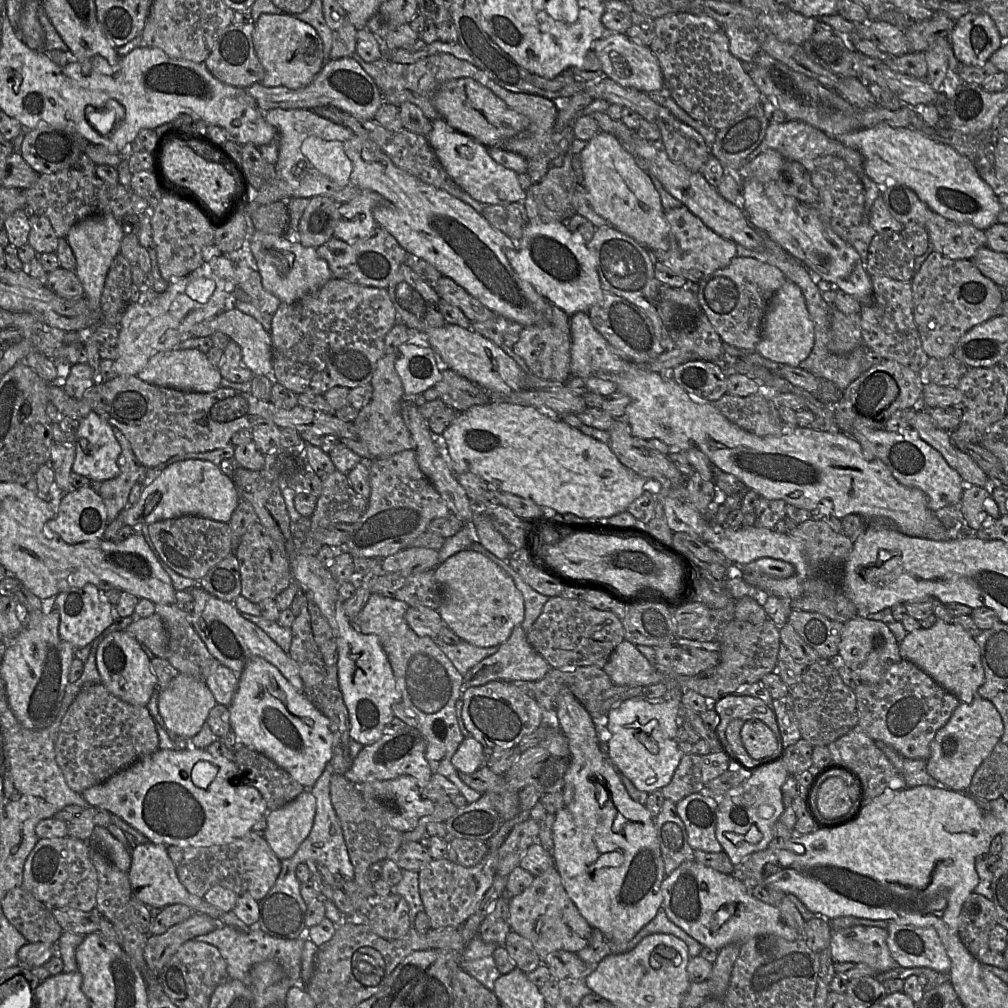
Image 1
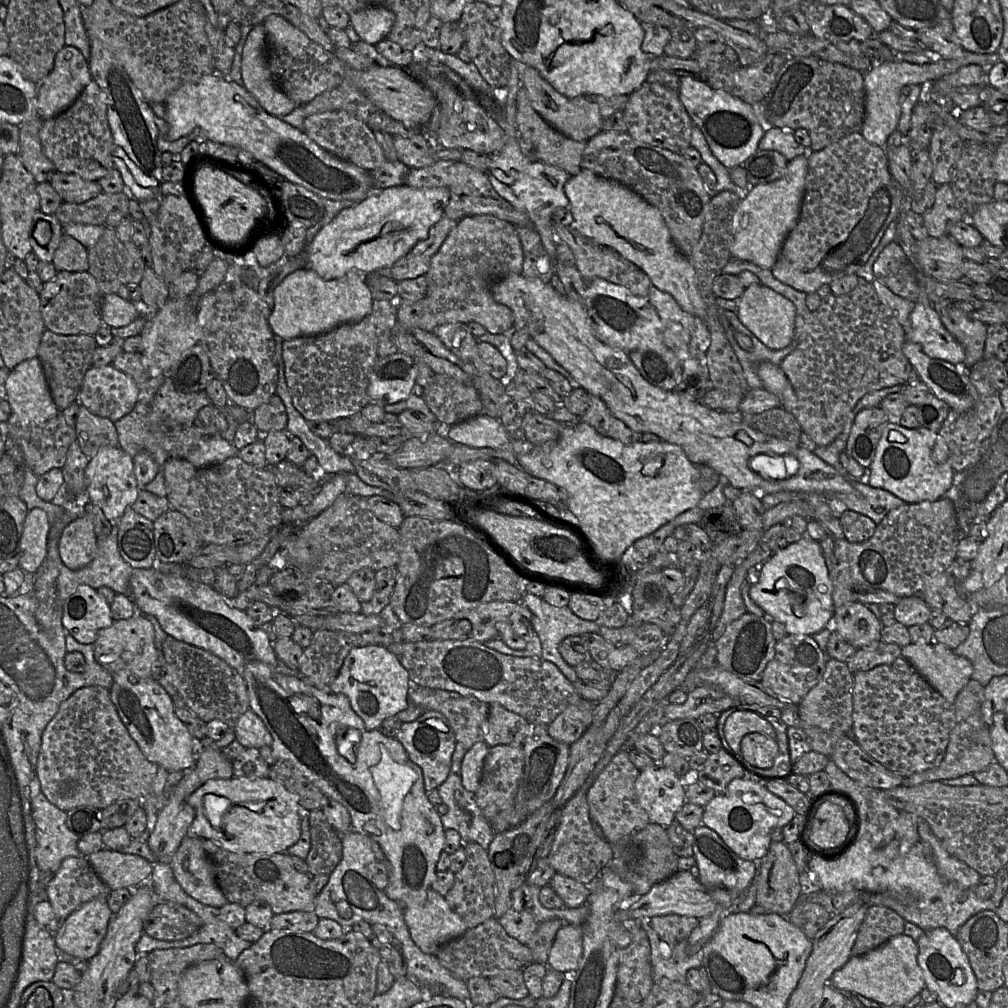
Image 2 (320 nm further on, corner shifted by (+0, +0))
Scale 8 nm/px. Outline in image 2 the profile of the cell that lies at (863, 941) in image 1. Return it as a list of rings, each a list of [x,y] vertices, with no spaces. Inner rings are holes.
[[[905,934],[897,935],[864,955],[851,956],[843,967],[834,972],[832,985],[882,1004],[905,1004],[926,987],[917,955],[918,946],[913,938]]]

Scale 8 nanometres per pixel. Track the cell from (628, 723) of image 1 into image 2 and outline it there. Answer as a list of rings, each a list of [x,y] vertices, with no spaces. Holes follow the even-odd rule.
[[[661,764],[639,772],[635,782],[635,790],[639,804],[648,814],[650,823],[658,824],[665,828],[675,820],[675,814],[687,802],[685,786],[680,777]]]

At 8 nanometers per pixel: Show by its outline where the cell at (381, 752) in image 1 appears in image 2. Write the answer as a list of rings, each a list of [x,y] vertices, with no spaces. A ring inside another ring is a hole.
[[[437,711],[424,712],[415,721],[402,723],[395,738],[403,745],[410,760],[422,769],[426,791],[437,789],[447,779],[457,742],[443,714]]]

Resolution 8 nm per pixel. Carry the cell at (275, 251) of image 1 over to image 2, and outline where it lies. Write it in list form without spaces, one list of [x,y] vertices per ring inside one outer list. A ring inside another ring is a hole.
[[[305,267],[298,269],[291,274],[289,274],[275,289],[274,289],[274,307],[271,310],[271,314],[269,316],[268,322],[269,326],[273,332],[274,335],[279,335],[283,340],[290,340],[293,338],[301,337],[301,336],[315,336],[315,335],[320,335],[327,333],[338,326],[342,324],[347,324],[347,323],[355,323],[363,318],[365,318],[367,315],[370,314],[372,310],[372,305],[373,305],[373,298],[371,295],[371,291],[366,284],[365,281],[365,276],[361,274],[360,272],[357,271],[349,271],[346,274],[344,274],[342,277],[337,278],[337,279],[332,279],[332,280],[326,280],[323,279],[321,276],[319,276],[315,271],[312,269]]]

